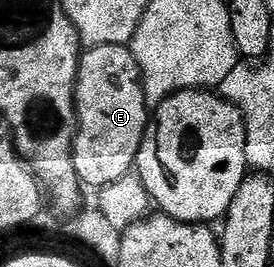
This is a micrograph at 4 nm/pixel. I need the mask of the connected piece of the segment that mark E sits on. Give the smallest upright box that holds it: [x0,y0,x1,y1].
[74,45,148,191]

